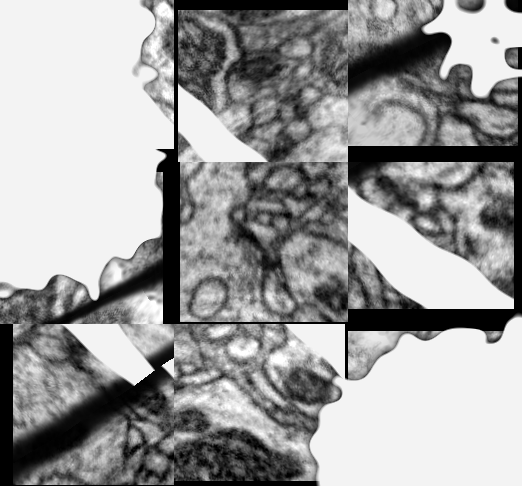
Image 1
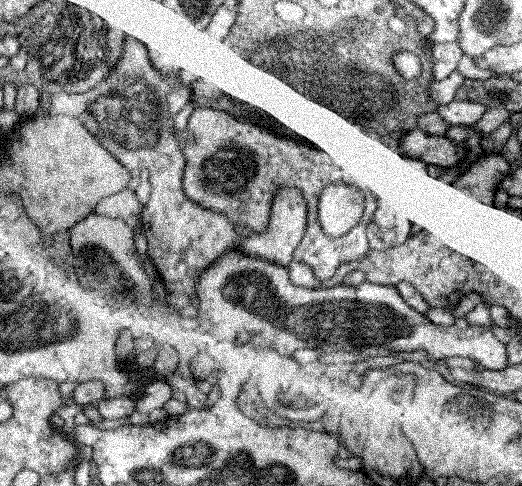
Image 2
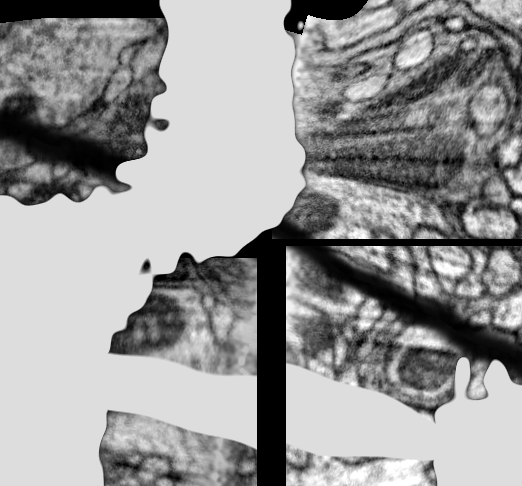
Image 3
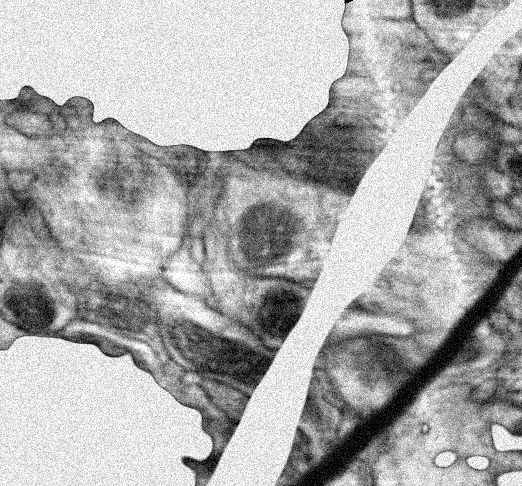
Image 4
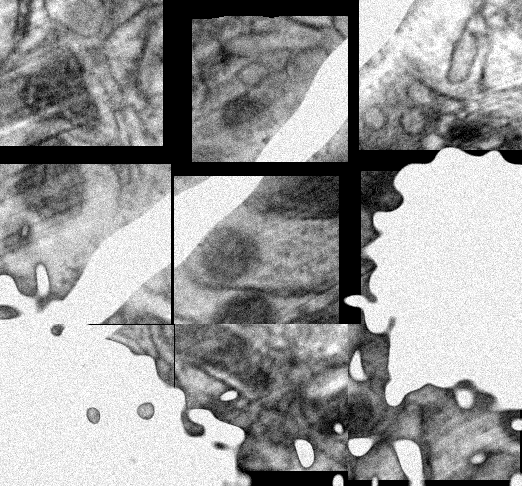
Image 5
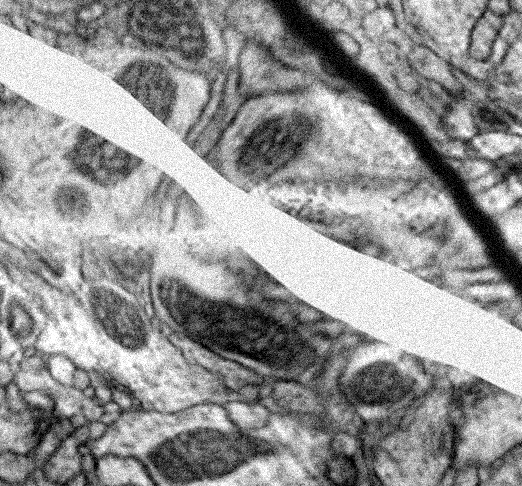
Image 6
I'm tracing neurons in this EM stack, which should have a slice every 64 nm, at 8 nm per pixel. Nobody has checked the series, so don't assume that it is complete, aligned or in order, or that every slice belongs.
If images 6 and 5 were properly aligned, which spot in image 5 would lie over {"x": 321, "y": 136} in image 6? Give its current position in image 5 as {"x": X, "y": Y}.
{"x": 260, "y": 254}

